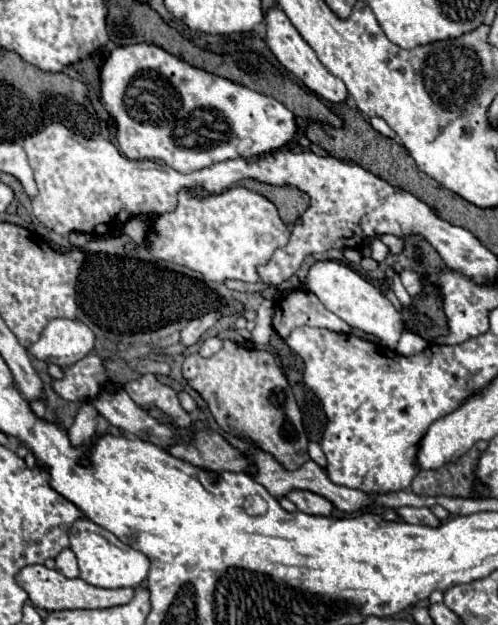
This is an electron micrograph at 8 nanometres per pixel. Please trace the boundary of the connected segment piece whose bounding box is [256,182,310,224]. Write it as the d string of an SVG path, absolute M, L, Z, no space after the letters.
M256 182L256 192L268 198L278 208L284 224L294 224L310 204L310 198L304 192L290 186L270 186Z

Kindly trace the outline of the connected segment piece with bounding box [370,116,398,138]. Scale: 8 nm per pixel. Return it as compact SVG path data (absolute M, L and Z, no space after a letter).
M374 116L374 118L370 118L370 124L372 124L372 128L376 128L380 134L384 134L384 136L388 136L388 138L398 138L396 132L394 132L382 118Z

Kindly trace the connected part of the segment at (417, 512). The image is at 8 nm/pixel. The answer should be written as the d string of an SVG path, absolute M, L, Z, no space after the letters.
M400 506L396 508L396 516L408 524L426 524L426 526L440 526L440 520L430 512L430 508L412 508Z

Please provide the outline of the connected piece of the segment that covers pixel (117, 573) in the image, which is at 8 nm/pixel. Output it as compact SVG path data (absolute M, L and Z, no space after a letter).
M88 518L76 520L76 524L72 526L70 550L78 558L80 578L92 586L98 586L98 588L134 588L134 586L142 584L148 576L150 562L142 552L120 542L112 532L94 524Z

